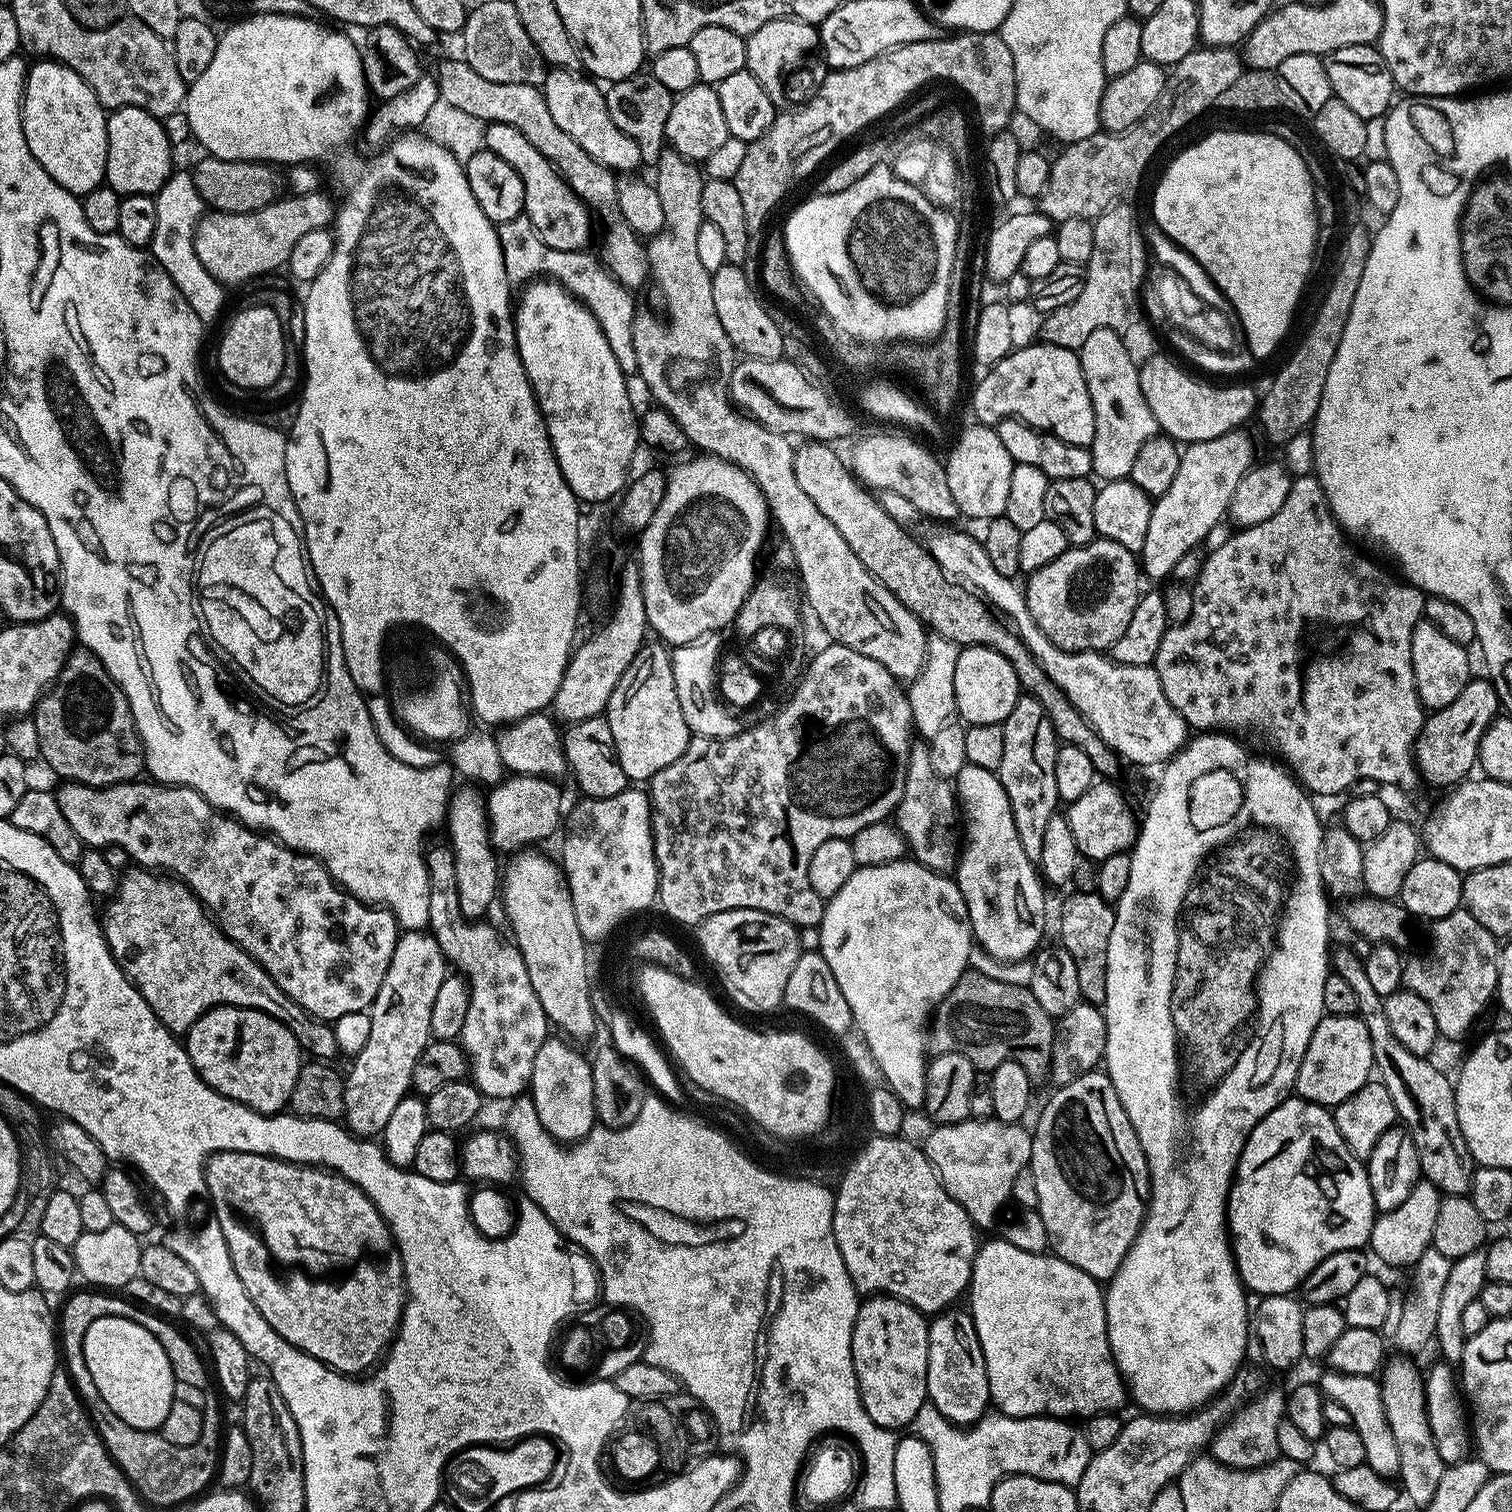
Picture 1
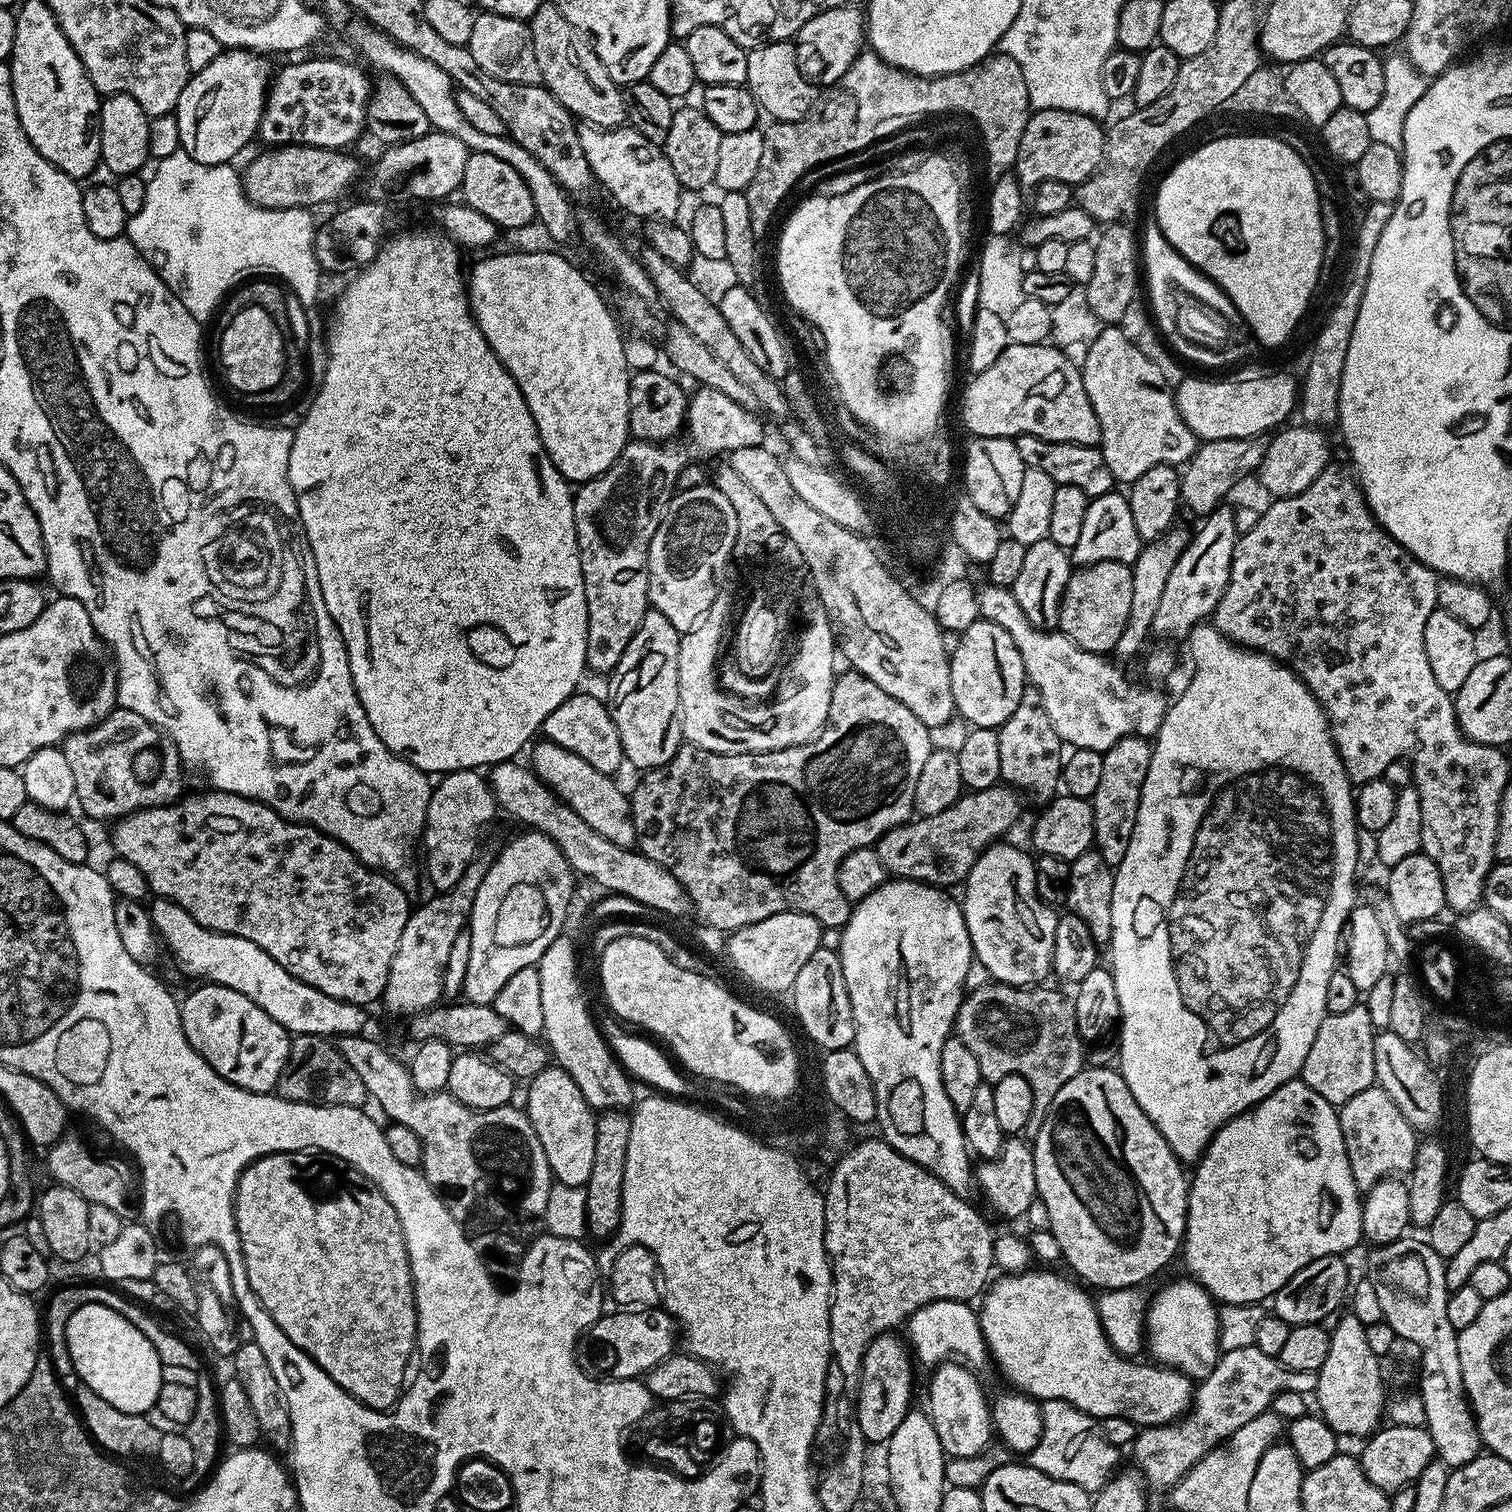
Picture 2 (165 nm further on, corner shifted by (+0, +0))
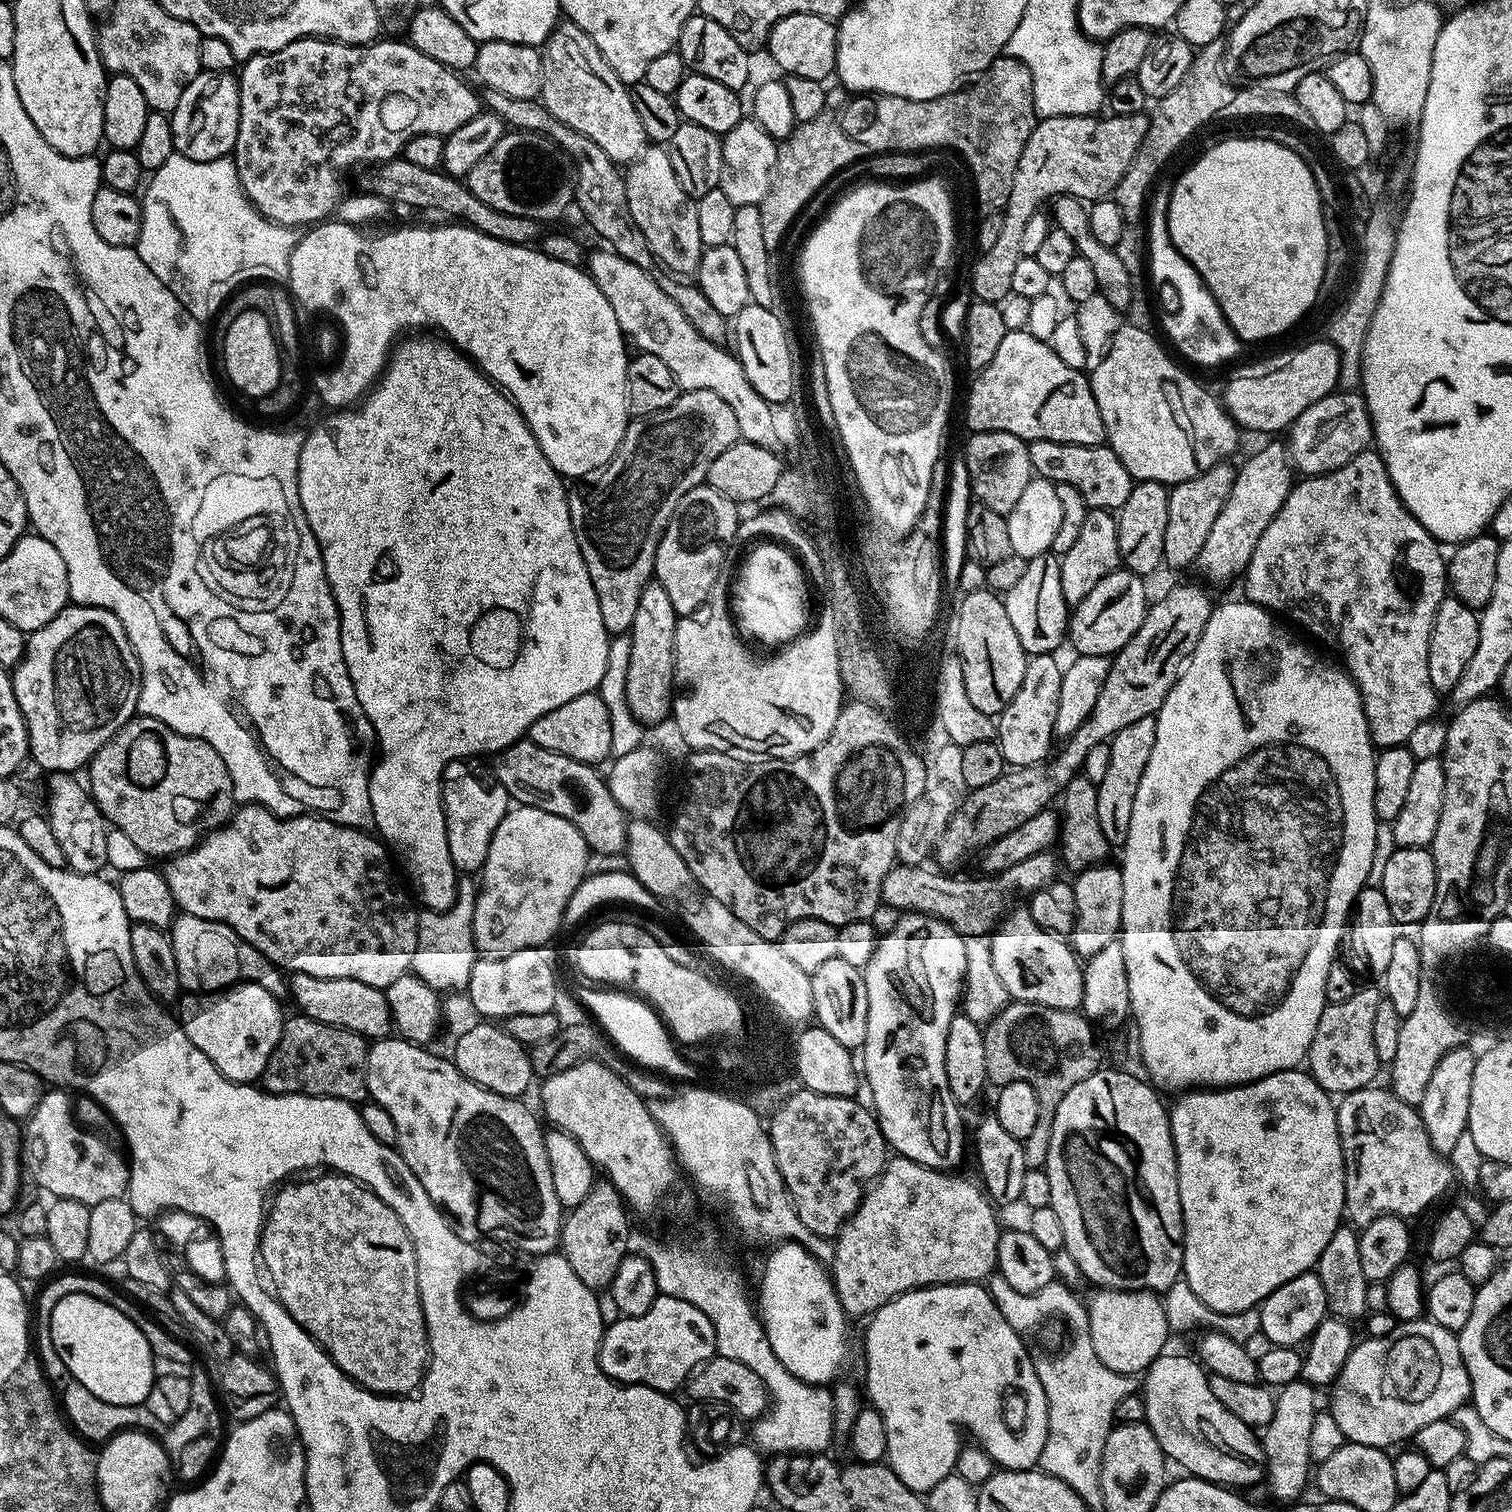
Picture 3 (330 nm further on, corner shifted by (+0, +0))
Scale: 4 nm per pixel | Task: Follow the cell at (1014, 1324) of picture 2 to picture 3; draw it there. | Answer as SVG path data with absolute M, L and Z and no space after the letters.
M1157 1355L1156 1361L1142 1376L1142 1395L1146 1406L1144 1419L1150 1430L1154 1430L1154 1438L1158 1438L1165 1457L1173 1465L1181 1464L1188 1471L1185 1473L1189 1477L1209 1480L1212 1484L1223 1484L1224 1487L1233 1490L1245 1490L1244 1488L1250 1487L1251 1484L1256 1484L1259 1480L1261 1483L1265 1479L1264 1446L1261 1437L1252 1426L1242 1422L1237 1415L1226 1410L1225 1406L1214 1398L1207 1382L1208 1375L1199 1359L1191 1360L1188 1356Z

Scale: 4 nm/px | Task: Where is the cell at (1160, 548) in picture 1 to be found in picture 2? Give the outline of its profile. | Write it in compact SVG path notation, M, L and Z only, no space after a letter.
M1179 526L1173 527L1158 539L1147 541L1141 547L1138 558L1130 565L1132 581L1134 582L1134 595L1130 602L1130 618L1126 618L1126 630L1122 630L1122 635L1118 637L1114 649L1117 657L1132 656L1140 647L1143 649L1149 643L1147 640L1150 640L1152 636L1152 623L1162 599L1162 590L1170 578L1170 570L1174 570L1174 562L1178 562L1178 558L1184 553L1189 539L1190 532L1184 528L1179 528Z

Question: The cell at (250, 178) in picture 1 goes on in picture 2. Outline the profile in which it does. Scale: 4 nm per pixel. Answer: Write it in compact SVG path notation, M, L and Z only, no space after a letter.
M285 144L272 146L261 156L256 156L242 168L242 183L249 198L263 208L307 208L315 209L315 204L328 204L339 196L344 196L352 188L352 183L360 176L360 164L351 156L351 151L339 148L319 148L305 144Z

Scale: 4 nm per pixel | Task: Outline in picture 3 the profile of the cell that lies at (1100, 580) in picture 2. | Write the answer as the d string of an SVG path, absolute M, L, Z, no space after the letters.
M1117 570L1106 574L1082 602L1078 602L1070 612L1070 644L1082 656L1113 657L1134 638L1138 626L1142 626L1144 616L1148 613L1150 599L1144 589L1145 577L1135 576L1127 570Z

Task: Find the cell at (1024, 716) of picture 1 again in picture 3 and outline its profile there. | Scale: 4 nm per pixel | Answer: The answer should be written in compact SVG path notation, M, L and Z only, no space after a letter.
M1055 655L1029 656L1026 674L1022 678L1022 686L1014 698L1002 710L996 720L996 735L994 737L1002 750L1005 765L1012 768L1029 768L1032 764L1044 764L1053 753L1052 743L1057 739L1054 734L1054 718L1058 714L1058 690L1062 690L1062 674L1064 668L1056 661Z

